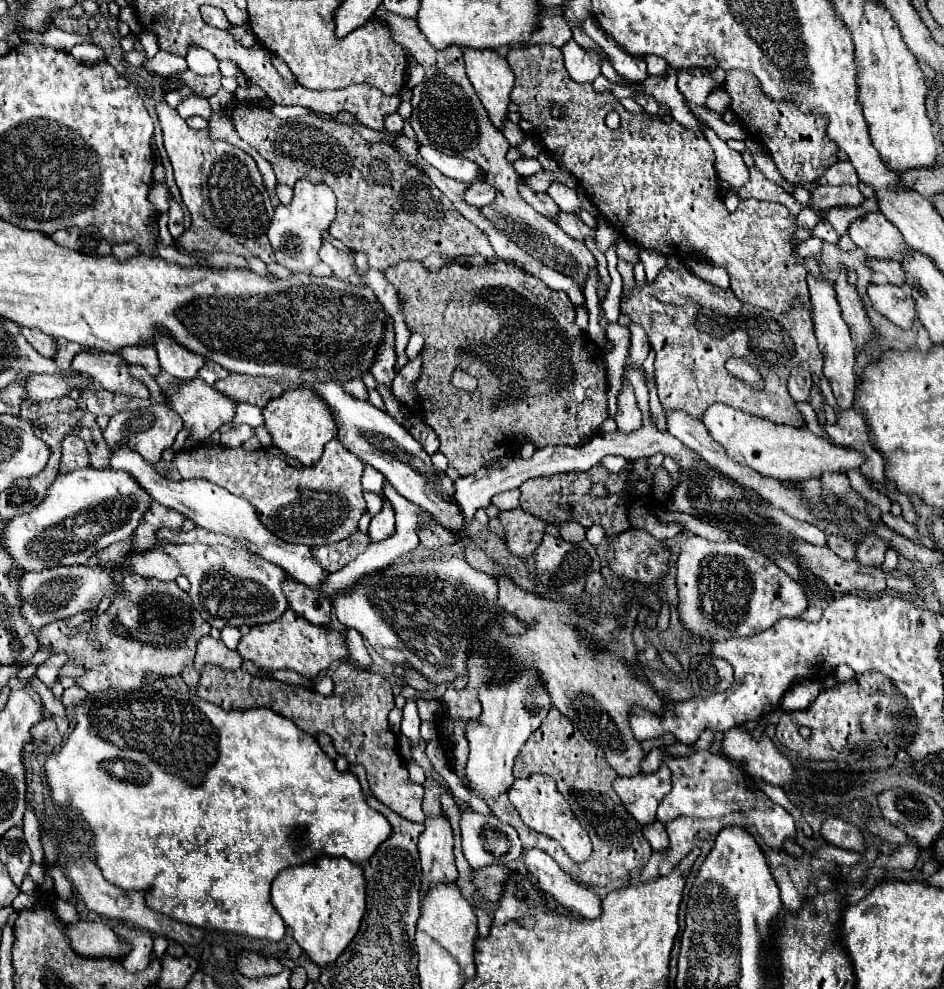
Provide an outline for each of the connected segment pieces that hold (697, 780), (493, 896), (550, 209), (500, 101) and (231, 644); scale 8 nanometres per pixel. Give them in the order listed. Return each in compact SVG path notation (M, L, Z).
M661 746L661 752L663 752L663 764L671 770L673 790L663 798L657 810L659 822L665 824L677 816L719 818L725 814L739 812L749 820L751 826L757 828L765 844L775 852L785 850L785 840L797 840L793 816L779 804L771 802L753 780L747 780L747 776L743 776L739 768L723 760L719 754L695 752L691 756L671 756L669 752L665 752L663 746Z
M485 866L473 870L475 892L479 892L483 900L489 900L495 906L503 894L503 884L507 882L507 878L509 878L509 870L503 866Z
M519 178L519 192L521 192L521 196L523 196L539 214L547 216L549 220L551 220L551 216L555 216L555 212L559 212L557 204L549 198L549 194L541 194L541 192L531 190L531 188L523 182L523 178Z
M465 50L465 68L467 78L471 80L477 96L481 98L493 126L503 130L503 124L509 116L511 90L513 90L513 72L505 60L495 50Z
M223 628L221 630L221 640L229 650L235 650L239 640L241 640L241 632L237 628Z

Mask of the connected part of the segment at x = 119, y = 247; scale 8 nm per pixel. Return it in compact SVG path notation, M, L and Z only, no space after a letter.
M133 242L127 244L117 244L112 247L112 253L119 262L127 262L131 256L137 254L139 247Z

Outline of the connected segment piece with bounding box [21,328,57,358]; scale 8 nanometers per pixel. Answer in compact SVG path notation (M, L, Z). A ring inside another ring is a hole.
M23 328L21 334L25 336L25 340L27 340L41 356L51 358L51 356L57 354L57 348L55 348L57 344L55 344L55 340L49 338L47 334L43 334L43 332L39 332L39 330L29 330L29 328Z

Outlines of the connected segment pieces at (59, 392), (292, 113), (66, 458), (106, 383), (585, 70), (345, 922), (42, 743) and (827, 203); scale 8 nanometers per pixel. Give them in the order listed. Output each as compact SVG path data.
M31 376L25 384L25 394L27 400L41 404L47 400L61 398L73 388L75 388L75 380L59 380L59 376Z
M273 106L269 108L277 118L295 118L295 116L303 116L303 114L309 114L307 108L303 106Z
M69 434L63 444L61 444L61 464L59 464L59 474L69 474L73 470L81 470L81 468L89 468L89 452L85 448L85 442L75 436Z
M83 350L79 352L71 368L89 378L93 378L101 388L113 392L113 394L123 394L123 396L137 396L137 398L149 398L149 390L133 380L127 372L127 362L119 358L117 354L103 354L103 352L93 352L93 350Z
M575 40L567 42L561 48L565 56L565 68L571 76L571 80L579 84L591 84L597 76L601 76L601 60L597 54L583 50Z
M321 856L303 866L287 868L273 880L271 904L311 962L317 966L333 964L355 938L365 914L363 868L347 858L333 856Z
M51 718L41 720L39 724L35 724L33 728L33 742L43 750L43 752L51 752L61 744L61 736L55 728L55 722Z
M819 186L811 192L807 208L821 214L833 206L859 206L863 200L865 198L857 186Z

